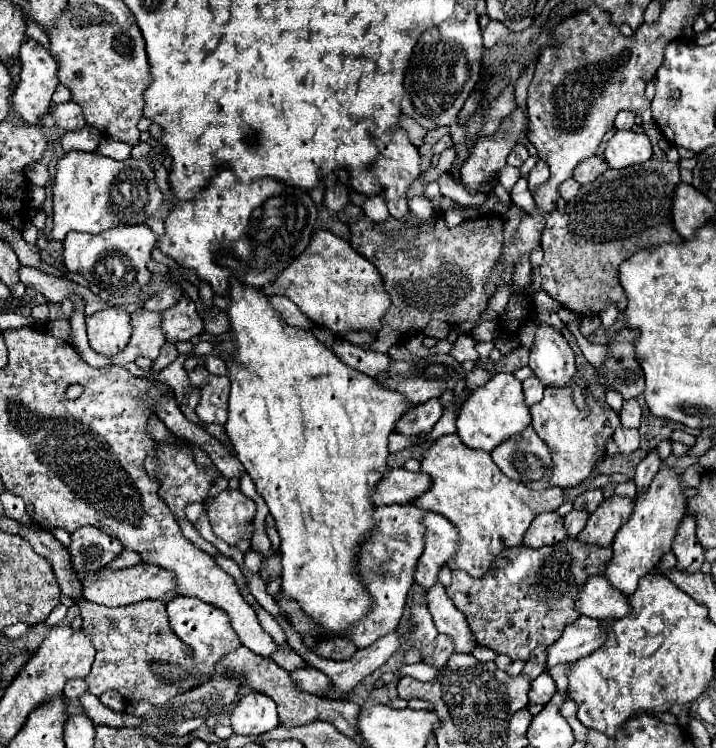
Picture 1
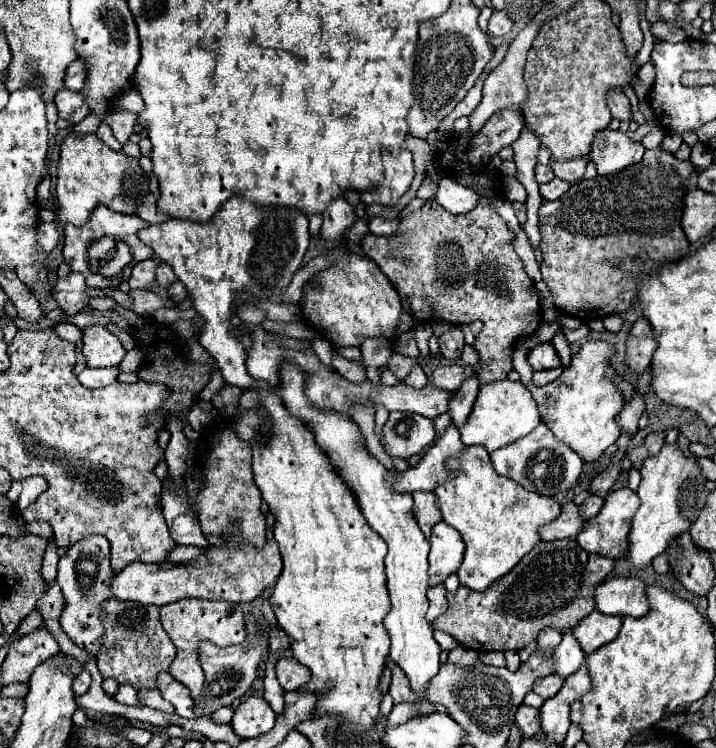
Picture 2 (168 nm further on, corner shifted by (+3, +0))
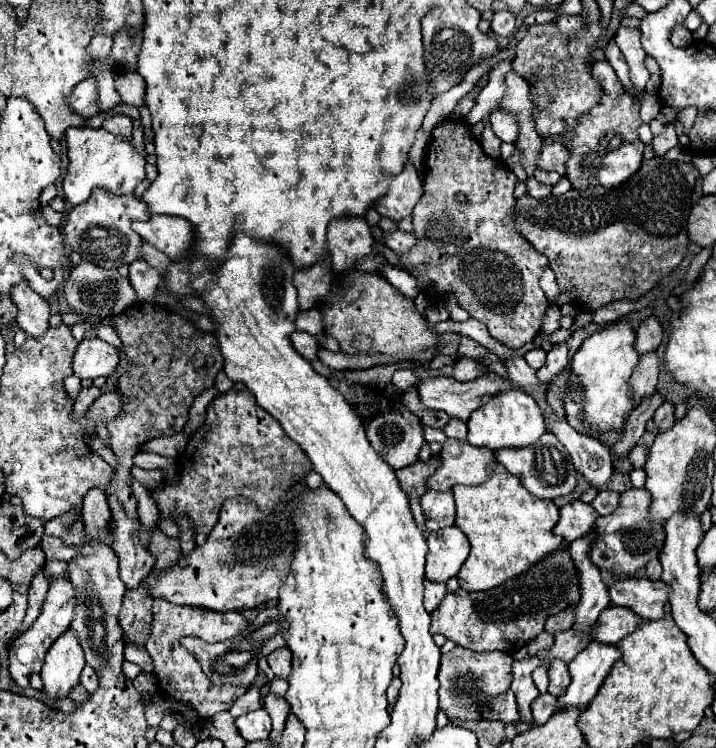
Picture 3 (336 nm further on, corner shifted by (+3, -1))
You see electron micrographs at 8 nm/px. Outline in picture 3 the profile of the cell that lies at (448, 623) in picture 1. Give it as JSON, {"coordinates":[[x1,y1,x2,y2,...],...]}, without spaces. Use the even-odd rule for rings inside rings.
{"coordinates":[[425,581,425,609,431,613,439,607,439,603,443,601,447,589,443,583,431,583,431,581]]}

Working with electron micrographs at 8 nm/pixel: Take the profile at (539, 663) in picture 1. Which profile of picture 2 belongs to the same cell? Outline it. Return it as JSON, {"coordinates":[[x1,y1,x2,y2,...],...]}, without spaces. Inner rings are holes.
{"coordinates":[[543,628,543,632,539,632,539,650,545,652,545,656,551,656,551,652,559,646,561,640,561,632,555,632,555,628]]}

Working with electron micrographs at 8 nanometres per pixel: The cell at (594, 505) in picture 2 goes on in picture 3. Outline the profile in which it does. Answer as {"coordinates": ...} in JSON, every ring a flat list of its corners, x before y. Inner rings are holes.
{"coordinates":[[599,491,599,495,591,501,591,505,599,515,609,515,619,505,619,493,615,493,615,491]]}

